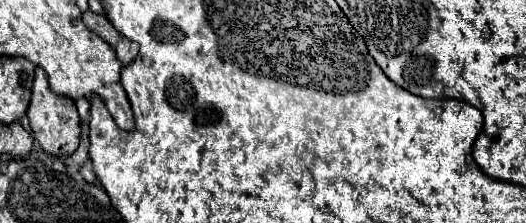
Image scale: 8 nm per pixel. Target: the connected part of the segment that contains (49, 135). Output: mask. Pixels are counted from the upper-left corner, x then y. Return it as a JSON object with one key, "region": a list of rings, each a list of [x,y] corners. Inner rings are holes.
{"region":[[[41,67],[35,69],[35,81],[33,81],[33,97],[27,111],[33,137],[37,139],[39,147],[49,155],[71,155],[79,145],[79,115],[77,107],[69,97],[55,95],[49,89],[47,75]]]}

